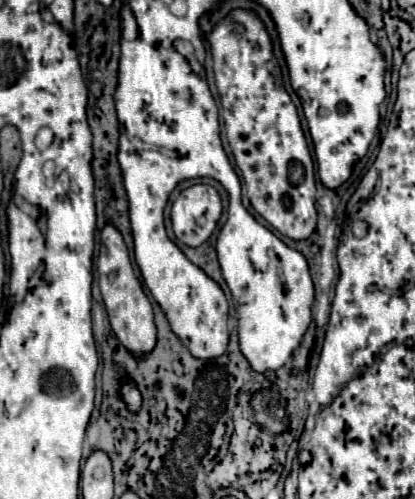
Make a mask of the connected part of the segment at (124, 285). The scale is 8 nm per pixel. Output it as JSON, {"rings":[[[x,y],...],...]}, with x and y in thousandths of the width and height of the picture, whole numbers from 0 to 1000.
{"rings":[[[253,449],[253,457],[243,461],[234,545],[239,545],[239,577],[243,577],[243,593],[248,593],[258,629],[263,629],[263,645],[267,645],[267,657],[282,669],[287,685],[296,693],[311,693],[311,701],[320,701],[320,709],[340,709],[340,701],[359,701],[359,693],[369,693],[369,685],[378,681],[369,617],[345,585],[340,565],[330,561],[330,553],[320,545],[296,473],[272,449]]]}

